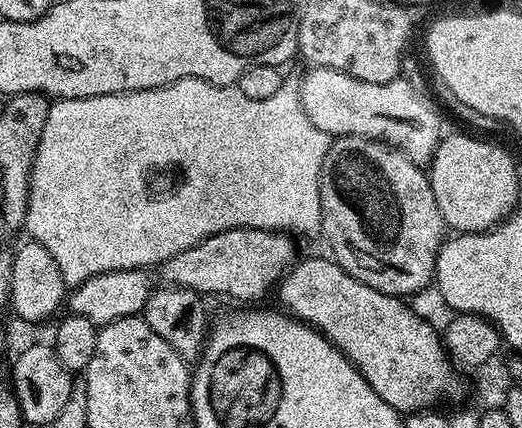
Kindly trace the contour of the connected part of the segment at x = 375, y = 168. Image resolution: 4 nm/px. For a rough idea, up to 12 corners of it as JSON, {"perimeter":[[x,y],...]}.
{"perimeter":[[340,135],[321,234],[385,295],[431,286],[448,235],[429,174]]}

